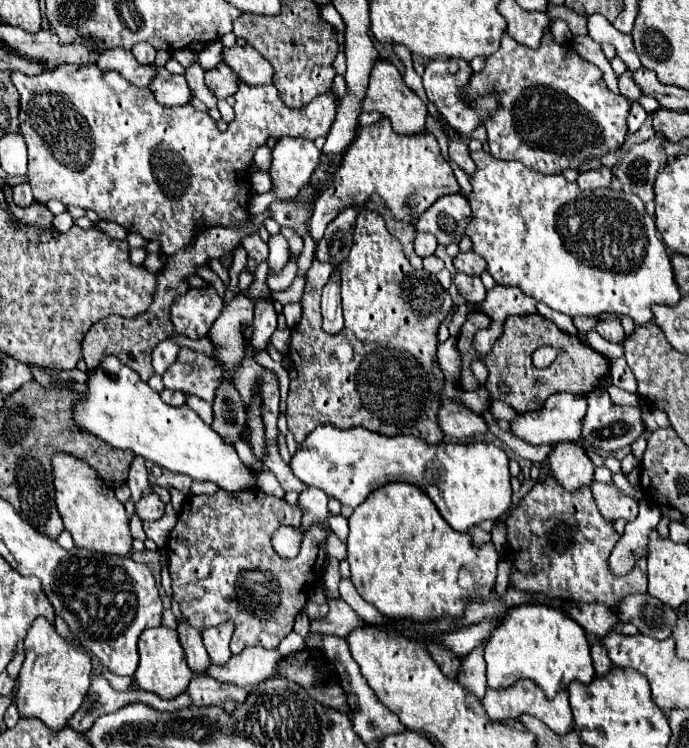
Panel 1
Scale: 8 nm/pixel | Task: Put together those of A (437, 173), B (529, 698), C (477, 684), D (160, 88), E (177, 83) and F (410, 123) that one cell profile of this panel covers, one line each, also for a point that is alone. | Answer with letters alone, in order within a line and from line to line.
A
B
C
D E
F

